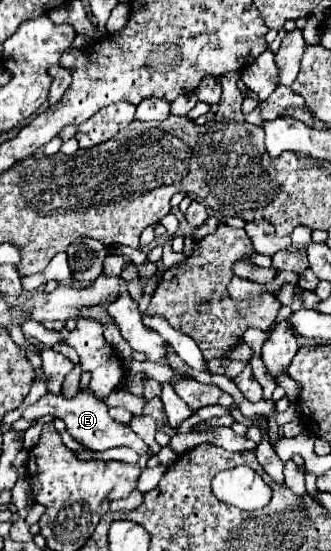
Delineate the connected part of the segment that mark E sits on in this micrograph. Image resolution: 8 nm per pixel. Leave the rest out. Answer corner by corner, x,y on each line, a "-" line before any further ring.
47,392
35,404
31,404
29,408
25,408
23,418
25,420
37,420
37,418
47,416
47,414
51,414
53,418
61,418
65,422
65,426
67,426
67,432
77,442
81,442
85,448
89,448
89,450
107,450
107,448
127,446
127,448
133,448
137,454
147,454
149,452
147,444
127,424
121,424
121,422
109,418
107,404
101,402
101,400
97,400
93,394
79,392
77,396
67,398
63,392
61,394

